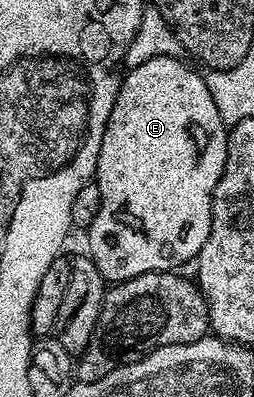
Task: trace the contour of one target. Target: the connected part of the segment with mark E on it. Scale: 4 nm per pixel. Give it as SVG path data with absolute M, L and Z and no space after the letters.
M159 56L150 58L150 62L142 62L142 66L134 66L123 73L120 89L114 102L114 110L110 110L110 118L104 127L102 134L102 146L98 150L98 162L96 163L96 175L94 183L100 191L100 209L94 218L94 222L88 225L88 248L92 261L98 266L105 281L119 282L129 280L142 274L151 272L170 272L179 269L179 264L195 261L200 255L202 246L206 246L206 238L210 234L210 222L212 221L212 195L214 186L218 186L218 178L226 166L228 157L228 134L222 114L218 114L218 106L214 106L214 98L208 89L207 79L199 76L192 68L183 64L183 59L173 56Z

